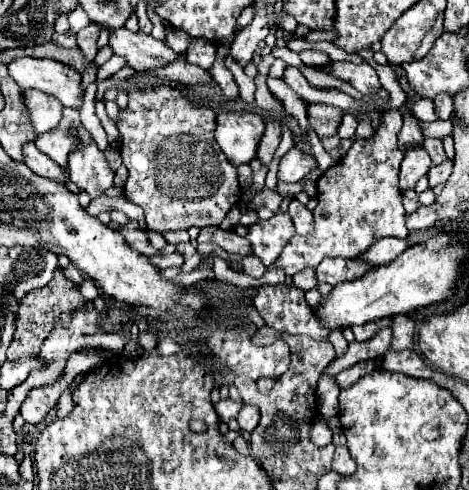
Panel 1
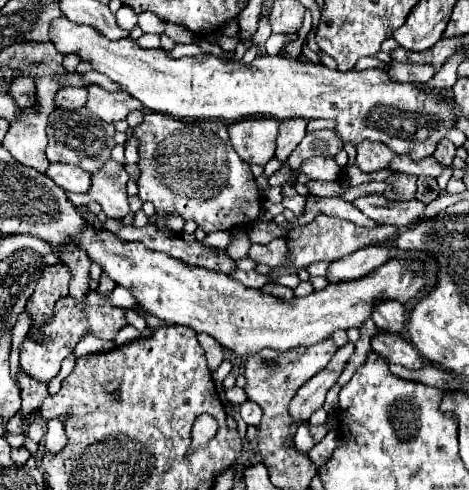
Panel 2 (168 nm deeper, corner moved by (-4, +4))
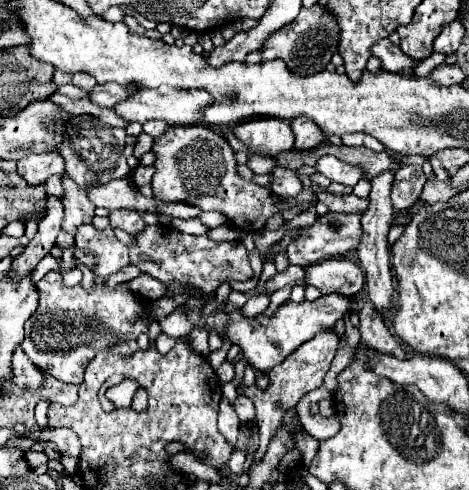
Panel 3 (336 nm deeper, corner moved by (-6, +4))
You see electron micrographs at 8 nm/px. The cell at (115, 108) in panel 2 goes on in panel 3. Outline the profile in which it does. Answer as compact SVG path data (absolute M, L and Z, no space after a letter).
M156 88L156 90L140 90L132 94L128 100L122 100L114 106L114 112L126 120L126 122L146 122L146 120L164 120L166 124L196 124L202 120L196 120L196 104L208 104L208 92L176 92L176 88Z

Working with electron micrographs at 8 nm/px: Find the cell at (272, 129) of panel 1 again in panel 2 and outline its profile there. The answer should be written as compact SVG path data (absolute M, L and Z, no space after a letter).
M294 118L294 120L282 120L280 122L280 134L278 134L278 148L276 158L280 162L286 162L286 158L292 154L292 150L302 142L306 136L306 120Z

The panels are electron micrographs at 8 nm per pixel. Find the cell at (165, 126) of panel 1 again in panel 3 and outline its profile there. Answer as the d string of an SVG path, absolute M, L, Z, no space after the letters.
M206 124L168 126L162 136L154 138L152 154L156 156L156 172L152 176L154 198L162 202L184 202L200 210L218 210L236 228L246 232L260 232L272 214L282 212L292 204L300 204L306 210L314 198L314 192L304 188L298 200L284 200L282 204L276 204L270 190L244 180L238 174L232 146L220 132Z

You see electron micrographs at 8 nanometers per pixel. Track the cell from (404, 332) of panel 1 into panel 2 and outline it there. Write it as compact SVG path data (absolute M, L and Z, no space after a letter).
M380 300L372 310L372 320L380 330L400 334L406 324L404 306L396 300Z

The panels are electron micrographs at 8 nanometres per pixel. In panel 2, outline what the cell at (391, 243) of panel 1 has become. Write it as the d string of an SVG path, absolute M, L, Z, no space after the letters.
M366 246L360 248L358 252L352 252L350 256L344 256L342 260L334 260L328 266L326 280L330 284L338 282L348 282L348 280L358 280L372 272L374 268L382 266L388 262L388 250L380 246Z

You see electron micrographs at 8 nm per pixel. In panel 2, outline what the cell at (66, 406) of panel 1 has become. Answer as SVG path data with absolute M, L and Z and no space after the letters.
M54 418L46 424L46 438L44 438L44 448L52 454L58 454L62 452L62 448L66 446L68 438L66 438L66 432L64 432L64 426L62 426L62 418Z

